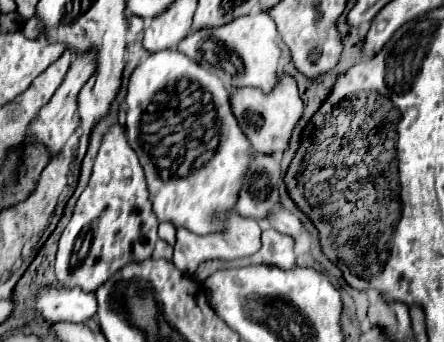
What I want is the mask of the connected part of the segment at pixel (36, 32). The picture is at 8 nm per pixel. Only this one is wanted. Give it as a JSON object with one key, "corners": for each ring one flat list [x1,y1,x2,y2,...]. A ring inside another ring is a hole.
{"corners":[[38,16,32,17,25,22,22,33,29,39,38,38,43,32,44,24]]}

